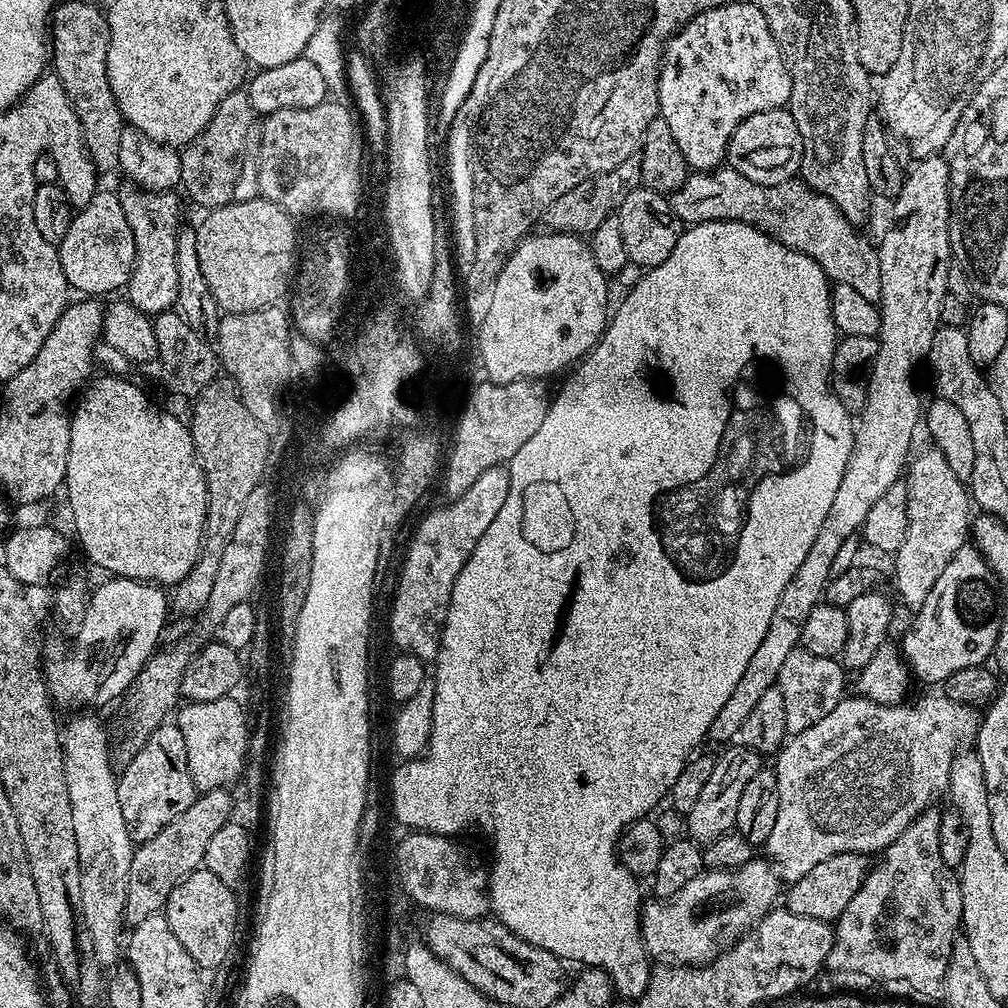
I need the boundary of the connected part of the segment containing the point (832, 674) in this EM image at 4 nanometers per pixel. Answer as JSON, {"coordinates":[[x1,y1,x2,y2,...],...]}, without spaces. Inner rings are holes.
{"coordinates":[[801,648,790,652,776,679,782,702,786,702,786,730,789,734,814,726,814,722,826,718,826,714,830,714,830,710,834,710,834,706,838,706,838,702,845,699,844,675,845,669,833,657,810,654]]}

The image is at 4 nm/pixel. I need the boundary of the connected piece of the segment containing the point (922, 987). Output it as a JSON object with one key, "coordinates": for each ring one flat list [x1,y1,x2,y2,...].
{"coordinates":[[925,810,916,817,891,846,879,857,880,865,869,867,868,876,862,882,858,894,842,910,834,922,834,935,827,967,831,971,855,970,870,974,873,982,880,980,905,980,920,996,944,996,944,979,952,948,962,932,962,890,960,877,944,861,940,849,940,816,933,810]]}

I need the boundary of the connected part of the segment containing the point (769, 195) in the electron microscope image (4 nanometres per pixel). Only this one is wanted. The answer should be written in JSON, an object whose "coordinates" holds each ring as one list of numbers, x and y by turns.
{"coordinates":[[721,166,710,172,693,171,683,186,671,193,670,199,674,214,678,214,678,218,685,225,705,224,711,220,737,220,754,226,759,232,765,232,787,248,812,256,814,262,818,262,821,270,828,275,829,281,854,286,854,290,858,290,865,298,870,298,870,302,879,305,880,254,877,245,860,236,861,229,851,220,847,220,842,210,834,206,834,202,830,202,825,196,820,196,809,184,805,184,803,179,793,178,774,186,762,186,750,182,750,178,742,178,738,170]]}

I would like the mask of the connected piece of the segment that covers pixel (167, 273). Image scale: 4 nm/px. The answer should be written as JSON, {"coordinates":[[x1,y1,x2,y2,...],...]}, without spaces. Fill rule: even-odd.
{"coordinates":[[124,182,118,188,126,222,130,222,130,234,134,234,136,257,132,277,128,279,126,299,138,310,153,318,176,308,178,298,178,234,180,221,180,200,175,191,148,192,137,188,131,182]]}

